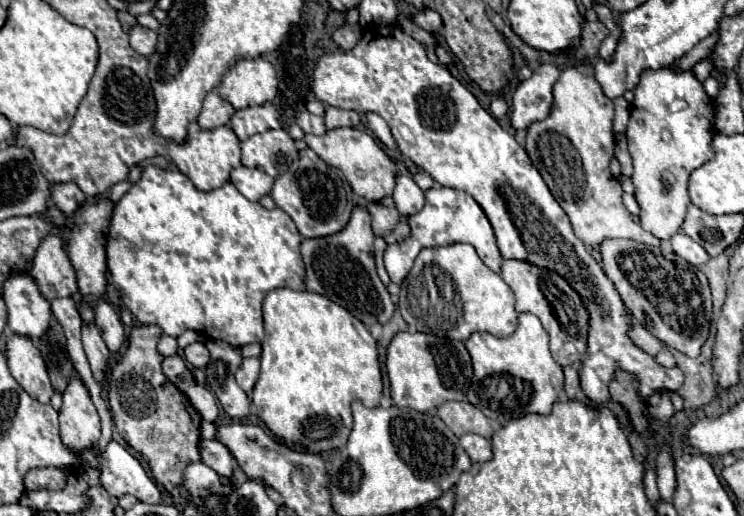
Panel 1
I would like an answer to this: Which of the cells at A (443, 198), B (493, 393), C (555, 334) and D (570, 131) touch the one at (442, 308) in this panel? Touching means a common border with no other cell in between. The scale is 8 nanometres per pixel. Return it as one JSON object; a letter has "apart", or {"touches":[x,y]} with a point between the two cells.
{"A":{"touches":[450,244]},"B":{"touches":[494,334]},"C":{"touches":[512,291]},"D":"apart"}

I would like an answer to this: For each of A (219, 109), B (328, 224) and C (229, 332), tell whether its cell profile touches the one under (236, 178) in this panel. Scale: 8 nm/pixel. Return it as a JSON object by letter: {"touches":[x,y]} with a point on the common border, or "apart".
{"A":"apart","B":{"touches":[272,185]},"C":{"touches":[241,193]}}

